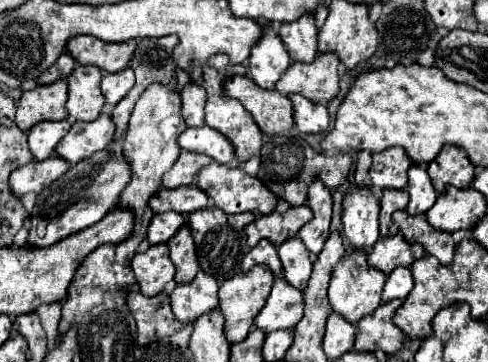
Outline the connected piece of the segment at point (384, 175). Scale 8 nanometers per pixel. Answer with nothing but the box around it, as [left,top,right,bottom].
[370,147,412,191]

